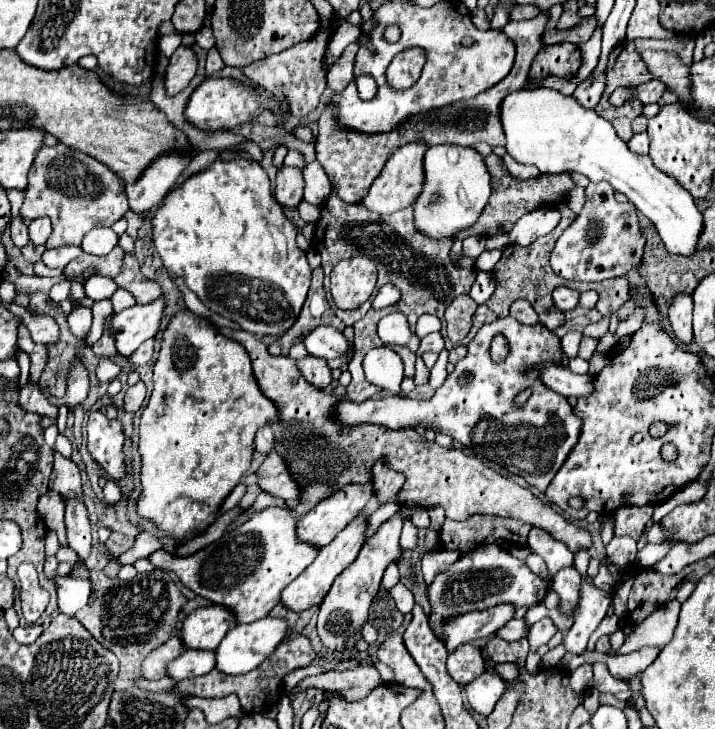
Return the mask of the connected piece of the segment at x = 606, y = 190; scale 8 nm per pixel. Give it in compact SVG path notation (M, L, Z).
M609 182L589 184L585 194L587 202L583 210L561 234L551 252L551 268L563 278L581 282L601 282L605 278L623 276L641 262L645 246L645 238L639 232L635 206L630 202L617 202L615 190L611 190Z

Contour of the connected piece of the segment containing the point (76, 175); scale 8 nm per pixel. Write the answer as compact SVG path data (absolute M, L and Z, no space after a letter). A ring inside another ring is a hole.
M43 146L29 170L29 186L21 216L27 220L47 216L53 224L53 234L47 240L47 250L61 246L81 246L83 236L93 228L109 228L129 210L123 182L95 158L71 150L69 146Z

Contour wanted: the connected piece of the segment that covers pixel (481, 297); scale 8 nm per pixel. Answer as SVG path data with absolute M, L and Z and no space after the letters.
M477 272L477 280L469 294L477 304L483 304L493 294L493 290L495 290L495 276L489 272Z

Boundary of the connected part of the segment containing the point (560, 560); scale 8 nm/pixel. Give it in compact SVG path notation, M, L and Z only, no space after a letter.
M531 528L529 548L547 562L547 568L549 568L551 576L555 576L561 568L573 566L571 550L567 550L567 546L563 546L563 542L555 540L551 534L547 534L541 528Z

